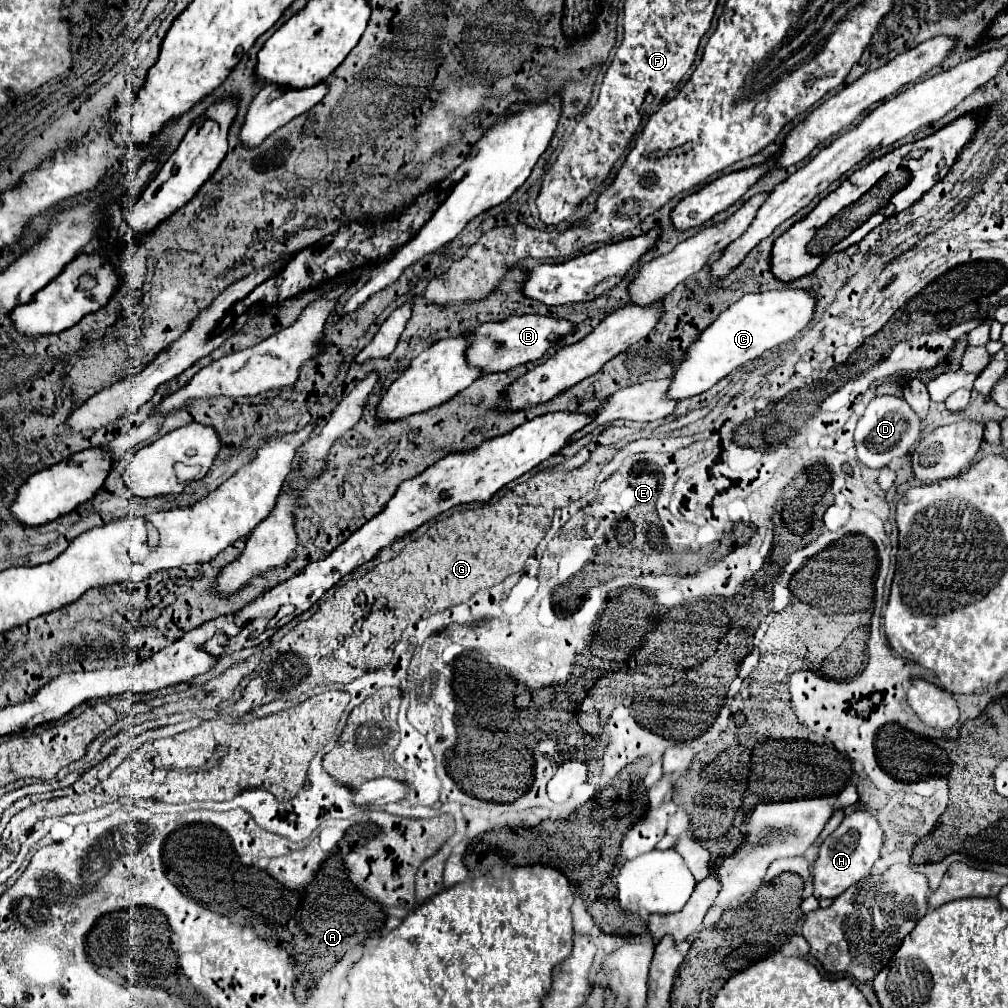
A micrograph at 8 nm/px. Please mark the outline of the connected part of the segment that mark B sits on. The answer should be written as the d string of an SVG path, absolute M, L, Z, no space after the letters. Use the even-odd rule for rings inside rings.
M527 314L527 316L511 316L503 322L487 322L479 326L477 330L471 330L469 336L469 350L467 358L473 366L481 368L483 372L503 372L511 370L515 366L539 360L551 346L555 346L559 340L563 340L567 334L575 332L575 324L563 318L553 316L539 316L539 314ZM501 342L501 348L495 348L495 344Z

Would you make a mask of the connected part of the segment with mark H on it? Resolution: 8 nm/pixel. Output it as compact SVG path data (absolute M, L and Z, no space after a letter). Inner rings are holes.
M853 812L843 818L839 828L821 844L819 858L813 866L813 888L815 898L837 898L841 892L845 892L851 884L863 880L869 876L873 864L879 858L879 850L883 846L883 830L879 828L877 820L869 812Z

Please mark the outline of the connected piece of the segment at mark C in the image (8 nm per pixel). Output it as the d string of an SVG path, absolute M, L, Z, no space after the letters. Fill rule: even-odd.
M803 288L745 294L739 302L721 312L719 318L701 332L699 340L687 348L685 360L673 372L669 396L675 400L683 400L701 394L745 362L751 362L763 352L793 340L813 320L815 306L817 294Z

